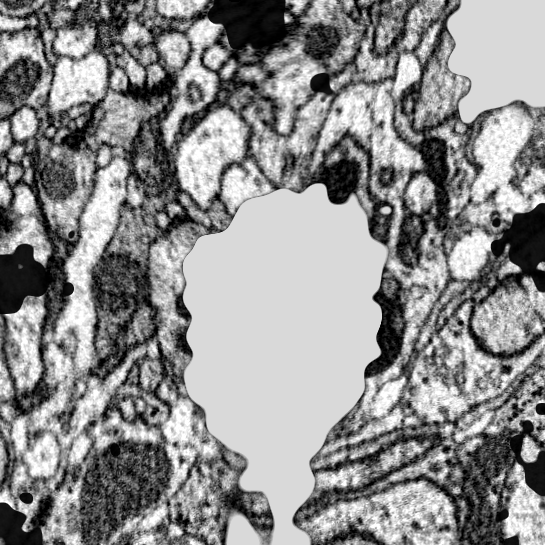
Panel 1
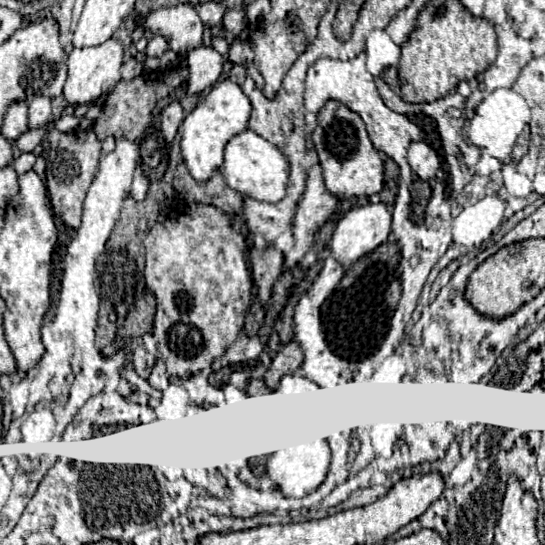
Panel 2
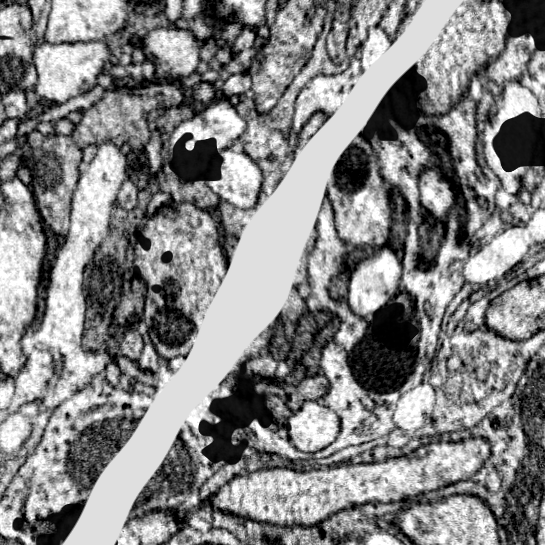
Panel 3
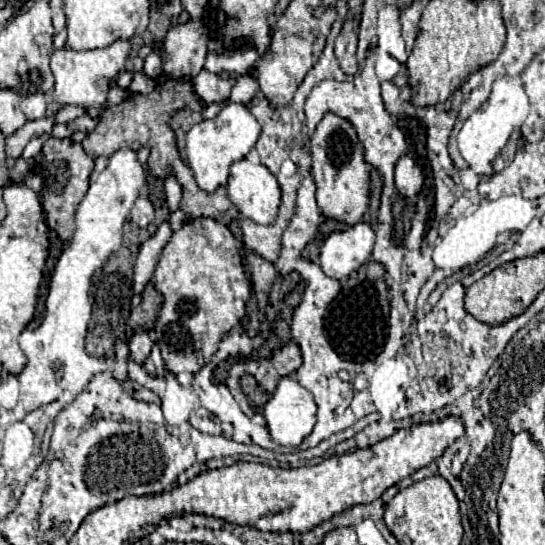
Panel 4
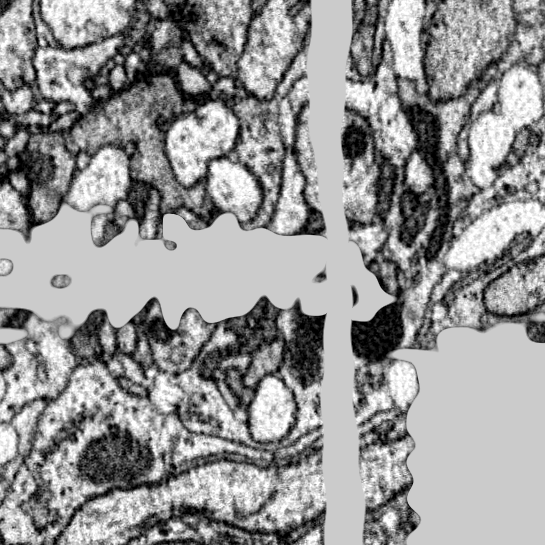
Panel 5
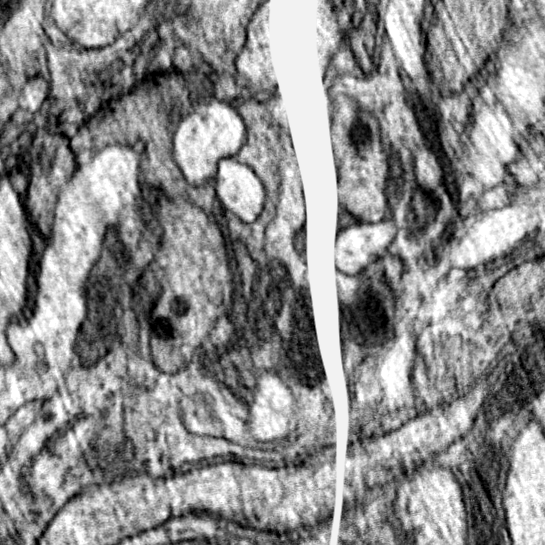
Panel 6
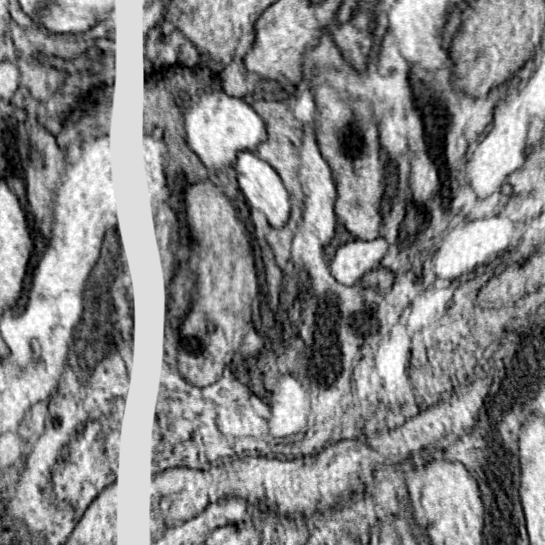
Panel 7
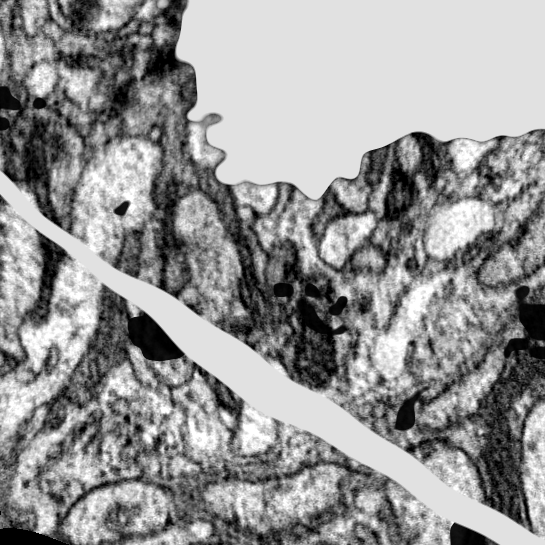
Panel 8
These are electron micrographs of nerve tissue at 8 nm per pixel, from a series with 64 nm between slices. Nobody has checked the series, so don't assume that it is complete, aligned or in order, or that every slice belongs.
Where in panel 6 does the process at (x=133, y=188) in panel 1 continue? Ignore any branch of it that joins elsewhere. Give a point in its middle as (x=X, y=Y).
(x=131, y=228)

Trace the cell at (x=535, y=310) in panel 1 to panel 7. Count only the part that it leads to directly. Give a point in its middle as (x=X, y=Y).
(x=510, y=287)

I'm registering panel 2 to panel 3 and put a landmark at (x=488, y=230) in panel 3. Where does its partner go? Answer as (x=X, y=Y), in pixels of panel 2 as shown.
(x=469, y=190)

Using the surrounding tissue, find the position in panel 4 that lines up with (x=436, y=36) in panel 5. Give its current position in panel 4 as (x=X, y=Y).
(x=423, y=35)

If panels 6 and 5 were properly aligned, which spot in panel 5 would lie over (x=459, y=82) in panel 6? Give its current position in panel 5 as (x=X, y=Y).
(x=459, y=83)

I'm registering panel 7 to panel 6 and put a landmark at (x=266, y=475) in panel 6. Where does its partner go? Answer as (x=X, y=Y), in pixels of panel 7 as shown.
(x=286, y=466)

